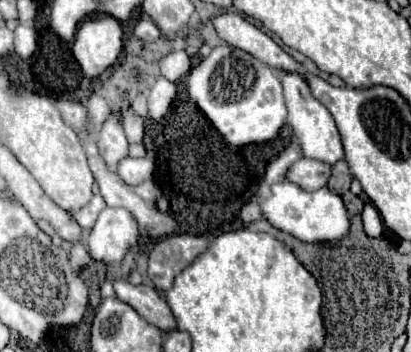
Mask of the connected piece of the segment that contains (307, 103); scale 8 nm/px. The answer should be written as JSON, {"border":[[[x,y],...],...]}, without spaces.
{"border":[[[284,73],[282,87],[284,87],[284,97],[286,97],[286,107],[288,107],[288,125],[292,127],[296,139],[300,141],[304,155],[328,165],[334,165],[340,159],[344,159],[344,149],[342,149],[342,141],[336,129],[334,117],[330,117],[330,111],[312,97],[308,83],[296,73]]]}

